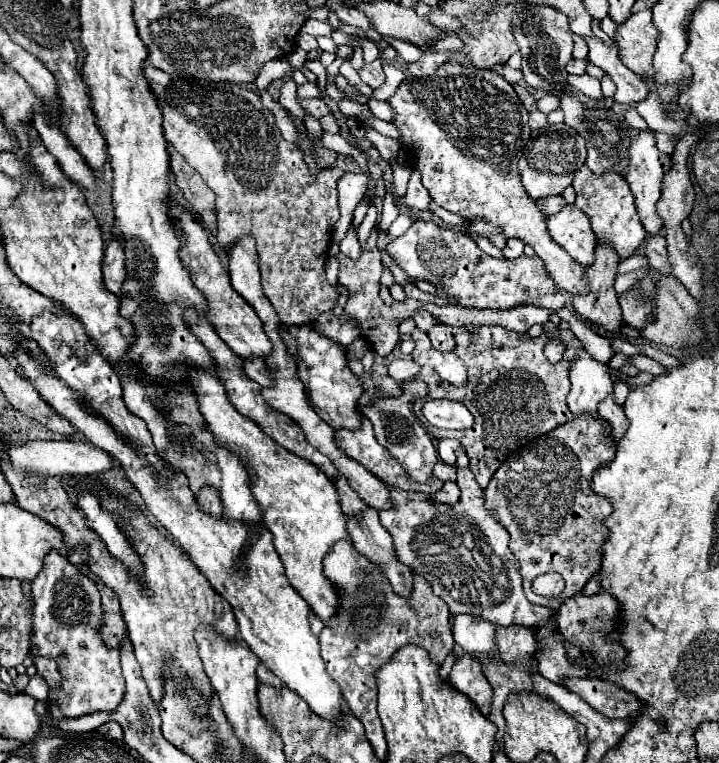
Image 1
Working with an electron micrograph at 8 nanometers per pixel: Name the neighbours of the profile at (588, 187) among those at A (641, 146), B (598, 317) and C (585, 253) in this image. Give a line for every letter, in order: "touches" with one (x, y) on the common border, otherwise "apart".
A: touches (635, 205)
B: touches (612, 245)
C: touches (588, 217)

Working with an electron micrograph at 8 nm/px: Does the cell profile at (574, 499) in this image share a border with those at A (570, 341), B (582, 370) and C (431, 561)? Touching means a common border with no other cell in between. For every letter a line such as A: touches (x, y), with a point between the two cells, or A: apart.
A: touches (503, 462)
B: touches (585, 413)
C: touches (505, 530)

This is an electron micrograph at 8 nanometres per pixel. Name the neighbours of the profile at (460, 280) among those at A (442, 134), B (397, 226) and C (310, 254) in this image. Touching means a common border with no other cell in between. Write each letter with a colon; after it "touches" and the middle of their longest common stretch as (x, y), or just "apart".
A: touches (547, 271)
B: touches (406, 230)
C: apart

